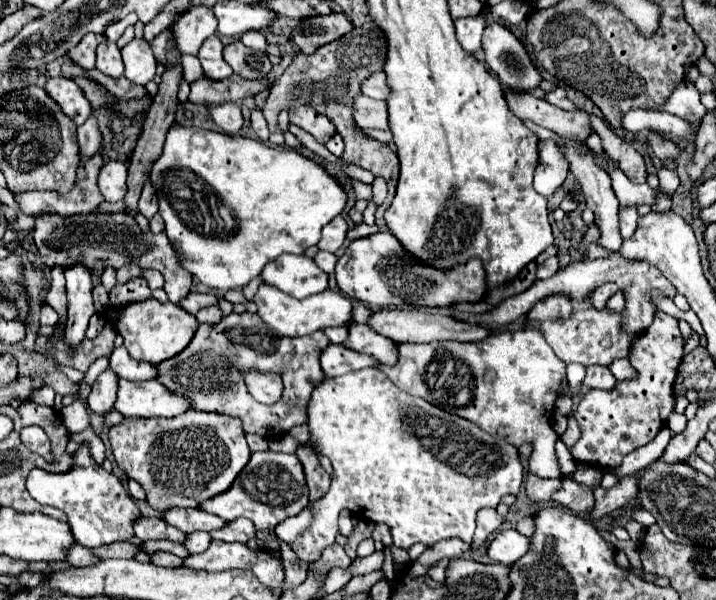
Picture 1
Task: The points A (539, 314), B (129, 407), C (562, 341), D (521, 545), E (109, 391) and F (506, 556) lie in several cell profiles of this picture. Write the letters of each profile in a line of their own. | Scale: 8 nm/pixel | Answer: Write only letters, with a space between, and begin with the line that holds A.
A
B
C
D F
E

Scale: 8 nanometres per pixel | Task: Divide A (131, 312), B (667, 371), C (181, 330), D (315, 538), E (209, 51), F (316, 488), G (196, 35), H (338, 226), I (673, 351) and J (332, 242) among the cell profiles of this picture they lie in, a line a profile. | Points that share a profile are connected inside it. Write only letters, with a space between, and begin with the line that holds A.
A C
B I
D
E
F
G
H J

